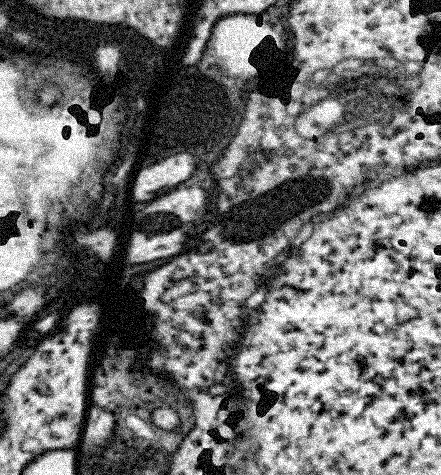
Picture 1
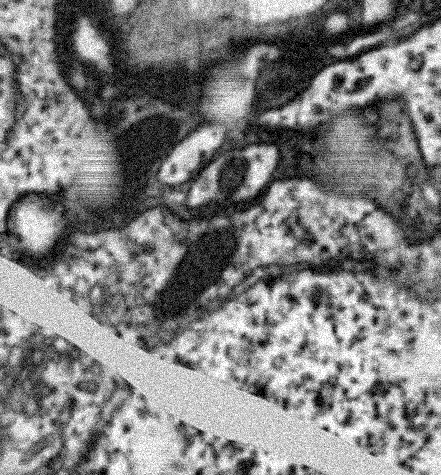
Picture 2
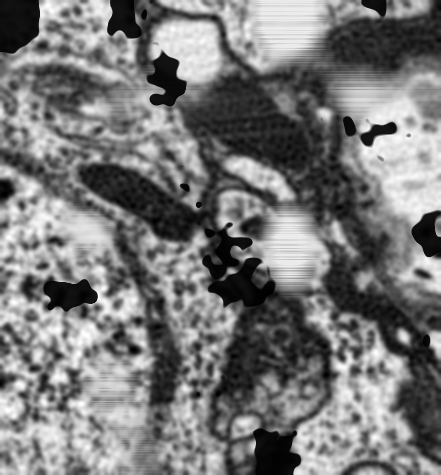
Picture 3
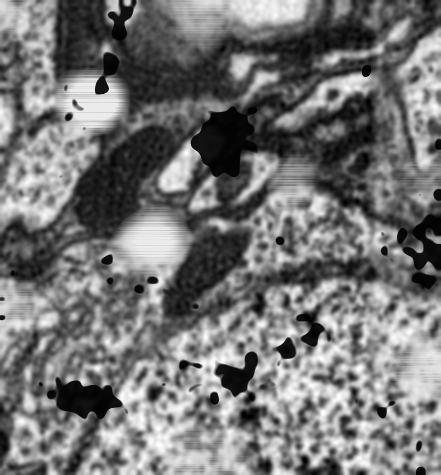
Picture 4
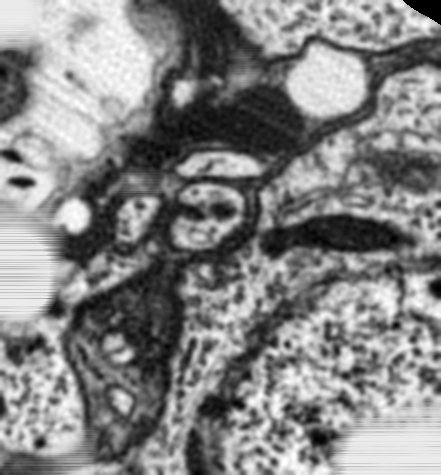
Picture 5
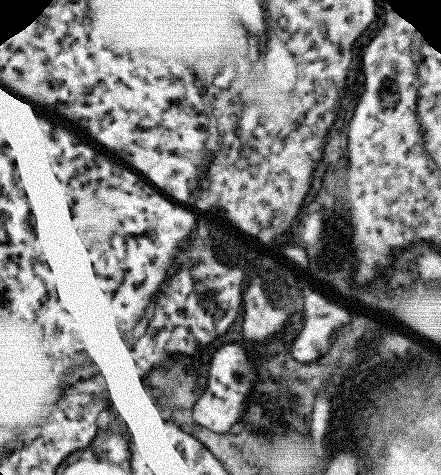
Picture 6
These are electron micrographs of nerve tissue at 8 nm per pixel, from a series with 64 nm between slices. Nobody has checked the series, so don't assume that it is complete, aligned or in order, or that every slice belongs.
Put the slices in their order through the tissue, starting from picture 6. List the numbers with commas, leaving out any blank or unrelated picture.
6, 4, 2, 1, 3, 5

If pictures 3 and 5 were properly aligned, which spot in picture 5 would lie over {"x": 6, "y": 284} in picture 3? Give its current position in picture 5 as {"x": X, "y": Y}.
{"x": 394, "y": 371}

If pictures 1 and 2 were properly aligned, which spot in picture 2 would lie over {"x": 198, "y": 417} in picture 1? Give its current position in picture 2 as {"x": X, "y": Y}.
{"x": 406, "y": 256}

